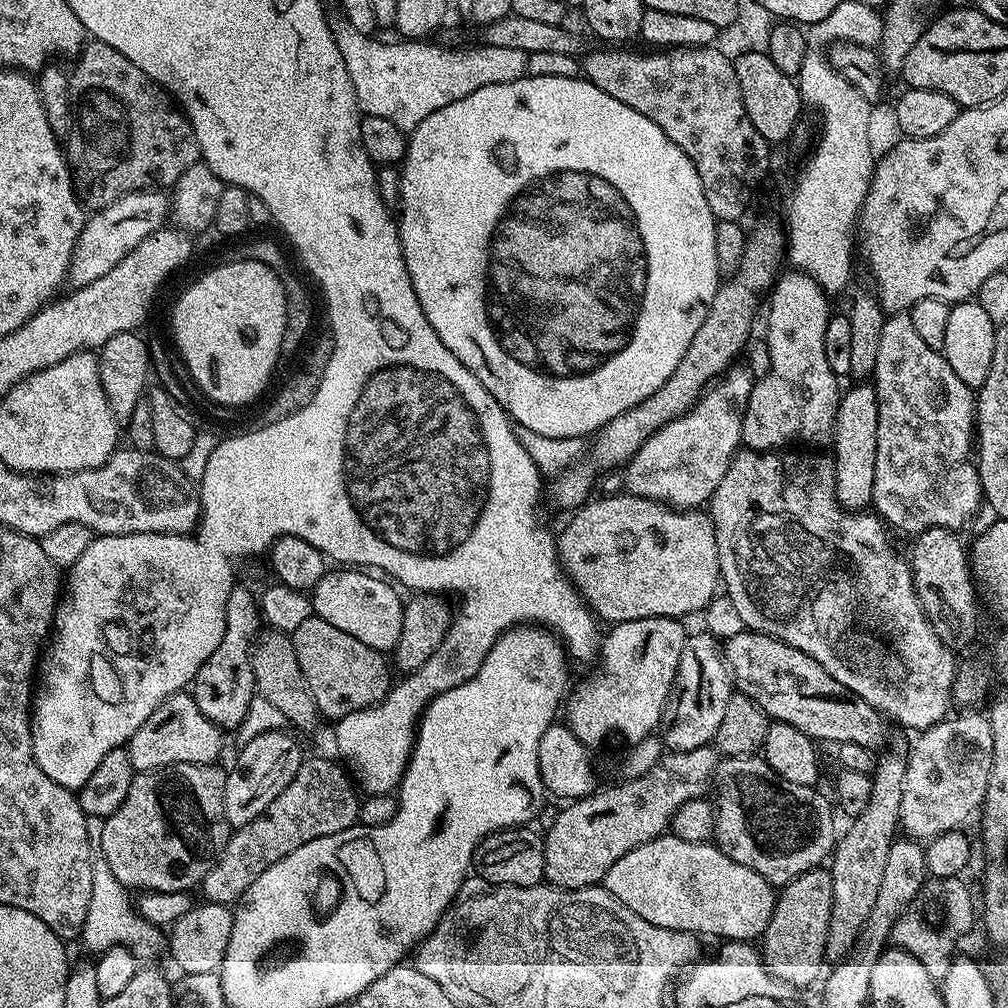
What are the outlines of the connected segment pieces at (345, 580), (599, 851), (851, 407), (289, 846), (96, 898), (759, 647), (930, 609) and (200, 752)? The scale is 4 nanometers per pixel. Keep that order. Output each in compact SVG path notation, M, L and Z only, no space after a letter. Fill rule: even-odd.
M340 566L335 570L325 572L318 586L312 588L311 611L330 622L330 626L338 626L338 630L354 634L358 642L366 642L366 646L379 652L391 653L402 634L405 601L400 600L401 593L387 579L371 571L357 570L352 566Z
M712 746L685 752L668 750L651 770L646 770L642 778L624 780L613 788L601 787L589 796L581 796L578 800L565 803L561 807L564 809L553 818L548 832L543 833L546 854L544 880L554 888L591 888L599 885L610 866L614 866L614 862L618 862L622 854L630 854L630 850L665 835L669 831L674 814L678 814L678 810L686 806L686 802L701 799L707 793L704 792L707 788L709 791L716 775L717 763L718 753Z
M868 382L853 383L853 388L843 389L836 425L832 431L831 451L836 451L836 497L850 512L867 509L874 494L874 470L878 439L878 394Z
M328 758L303 759L290 785L254 822L235 829L220 852L220 859L204 875L203 899L209 904L235 905L258 875L315 838L353 828L359 821L360 796L345 767Z
M103 858L93 861L94 879L91 887L90 905L86 922L80 935L80 942L93 955L105 952L112 945L122 945L130 949L137 960L152 962L166 948L166 936L163 929L146 920L135 908L131 893L124 884L118 882L114 872Z
M739 631L734 633L728 641L723 641L724 658L734 677L735 691L741 696L749 696L767 714L769 721L786 722L802 730L802 734L806 734L811 740L817 742L829 740L833 746L857 744L873 750L885 747L883 744L888 740L887 726L889 725L882 713L874 706L870 706L870 702L866 702L866 698L858 698L854 690L846 690L846 686L842 686L838 678L826 674L826 669L818 666L818 662L814 662L810 654L802 654L802 650L761 632Z
M946 528L926 529L911 541L912 556L910 555L912 581L918 594L918 602L926 618L934 626L934 634L938 634L940 641L953 650L966 647L976 636L976 592L978 596L978 585L970 567L970 552L958 536L955 531Z
M187 691L175 692L134 734L126 745L133 773L153 772L175 764L216 764L224 748L225 733L198 710L198 702Z

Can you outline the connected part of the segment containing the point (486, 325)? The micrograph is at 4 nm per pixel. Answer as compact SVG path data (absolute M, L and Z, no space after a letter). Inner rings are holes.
M526 75L514 82L498 82L494 86L482 86L482 90L474 90L474 94L466 94L466 98L458 102L450 102L450 106L442 106L442 110L434 110L430 118L422 118L422 122L418 122L418 126L408 136L408 149L400 168L398 205L400 245L406 270L410 274L410 282L414 286L414 294L418 294L418 302L426 314L426 322L434 326L434 334L442 338L446 350L450 350L450 354L454 354L454 358L458 358L458 362L462 362L462 366L466 366L466 370L470 370L470 374L474 374L474 378L478 378L478 382L482 382L482 386L486 386L486 390L494 394L496 401L519 427L534 430L534 434L542 434L546 438L591 437L614 418L618 418L618 414L626 414L626 410L650 398L650 394L654 394L654 390L658 390L662 382L666 382L666 378L670 378L670 374L678 370L678 362L682 362L682 354L690 350L690 342L694 342L694 334L698 334L698 326L702 326L710 310L710 302L714 302L714 294L720 289L722 283L718 270L718 257L714 255L716 222L710 205L706 203L702 178L698 178L698 170L694 170L694 162L690 162L690 158L686 158L686 154L682 154L682 150L678 150L678 146L670 142L670 138L666 138L666 134L662 134L662 130L654 126L654 122L650 122L650 118L642 118L642 114L638 114L638 110L630 110L630 106L622 106L618 98L610 98L610 94L598 90L598 86L594 86L586 78L538 78Z

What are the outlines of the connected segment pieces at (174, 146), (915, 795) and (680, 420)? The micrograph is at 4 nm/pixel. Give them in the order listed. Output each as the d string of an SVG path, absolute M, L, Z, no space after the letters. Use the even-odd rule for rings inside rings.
M89 39L74 64L76 69L70 72L72 131L66 137L66 155L74 169L76 195L85 209L105 208L131 192L171 189L190 166L201 163L192 121L126 54Z
M983 711L965 712L965 716L953 715L923 729L912 749L907 749L900 828L917 842L929 842L948 831L963 829L964 823L984 807L994 738L990 738L990 722Z
M733 366L713 380L689 412L662 426L633 454L622 474L631 495L658 500L681 510L696 510L711 501L742 444L740 435L754 376L740 367Z

